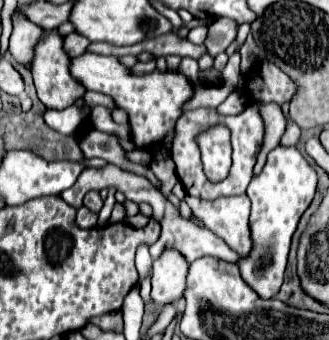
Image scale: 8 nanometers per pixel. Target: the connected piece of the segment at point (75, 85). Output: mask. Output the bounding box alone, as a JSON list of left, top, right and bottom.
[31,30,85,110]

